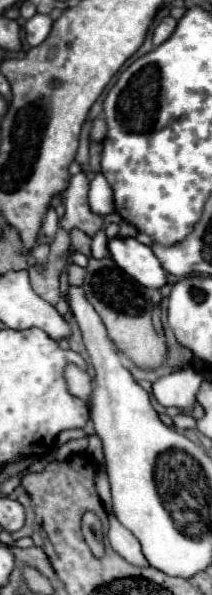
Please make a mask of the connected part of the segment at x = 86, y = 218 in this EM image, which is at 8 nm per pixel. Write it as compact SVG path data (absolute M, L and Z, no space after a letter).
M77 173L71 177L69 187L65 189L65 217L61 219L63 229L81 229L89 237L93 237L101 223L103 217L97 217L91 213L89 203L87 203L87 193L89 193L89 179L85 173Z

